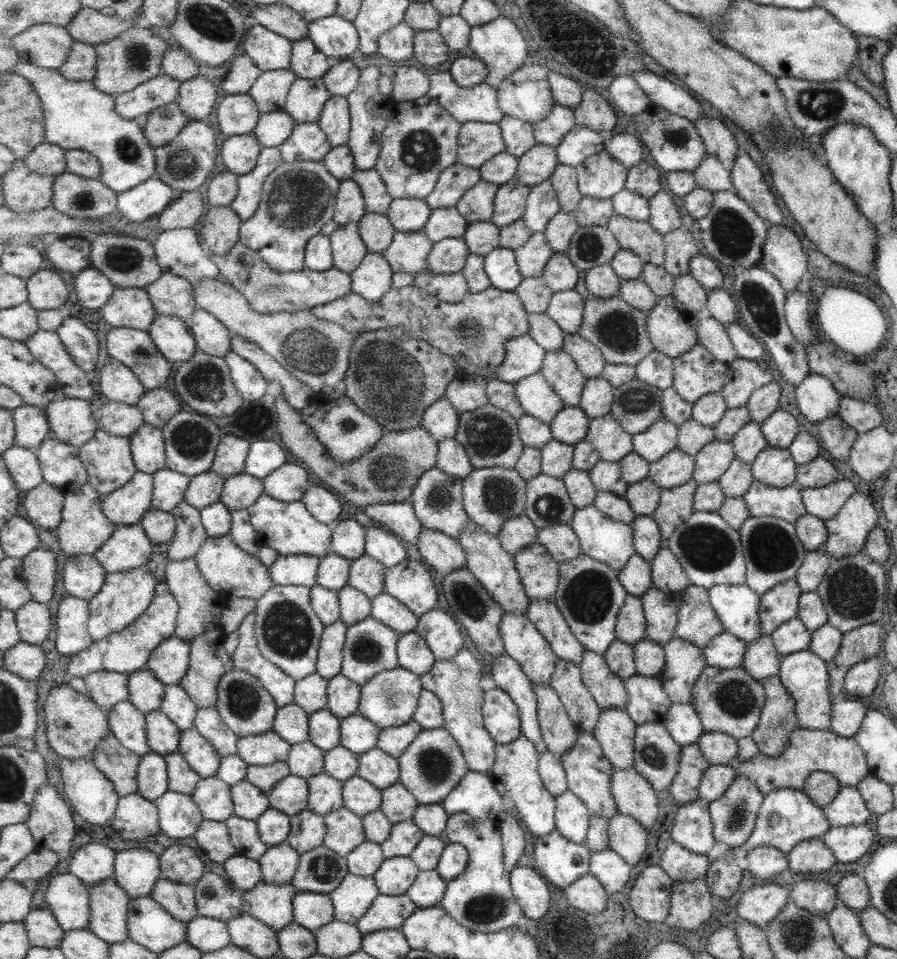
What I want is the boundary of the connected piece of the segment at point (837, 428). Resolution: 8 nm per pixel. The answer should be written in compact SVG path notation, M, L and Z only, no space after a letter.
M830 416L817 423L818 444L833 459L833 462L846 462L856 438L856 432L845 425L839 417Z

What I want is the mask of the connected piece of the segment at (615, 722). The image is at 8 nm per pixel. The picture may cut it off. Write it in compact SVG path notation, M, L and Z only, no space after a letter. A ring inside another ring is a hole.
M610 706L601 712L593 733L617 770L629 770L635 766L637 727L626 708Z

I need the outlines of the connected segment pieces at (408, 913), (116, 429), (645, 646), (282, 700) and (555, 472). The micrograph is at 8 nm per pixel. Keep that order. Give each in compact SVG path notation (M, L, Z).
M408 893L401 896L380 894L369 908L368 914L356 926L364 936L385 929L401 930L417 910L417 904Z
M109 401L99 409L98 421L102 430L121 437L131 437L144 426L144 411L127 402Z
M646 636L634 644L634 650L638 674L648 677L659 677L666 667L664 645Z
M250 612L238 628L239 643L232 657L234 658L234 668L248 670L253 676L261 679L263 686L276 698L277 706L284 708L296 700L296 678L289 676L280 666L271 662L261 652L258 640L256 639L256 612Z
M554 439L549 442L542 452L542 474L552 475L554 478L564 477L574 468L575 446L559 442Z

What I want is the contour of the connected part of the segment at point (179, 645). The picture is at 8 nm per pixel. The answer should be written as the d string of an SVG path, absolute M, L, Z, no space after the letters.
M177 636L164 640L146 666L166 685L180 684L190 667L190 642Z

